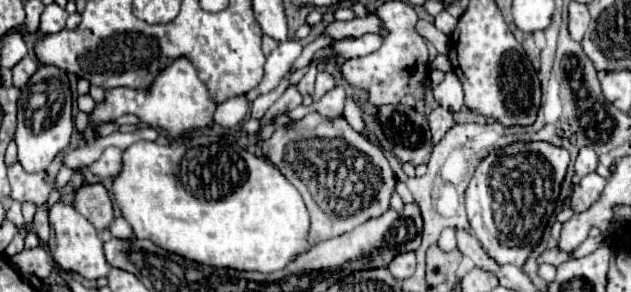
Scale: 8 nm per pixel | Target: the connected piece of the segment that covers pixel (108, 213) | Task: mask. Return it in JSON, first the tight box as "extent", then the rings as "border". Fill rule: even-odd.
{"extent":[73,184,115,232],"border":[[[85,184],[75,192],[73,208],[85,216],[99,232],[109,228],[115,220],[113,204],[107,188],[103,184]]]}

